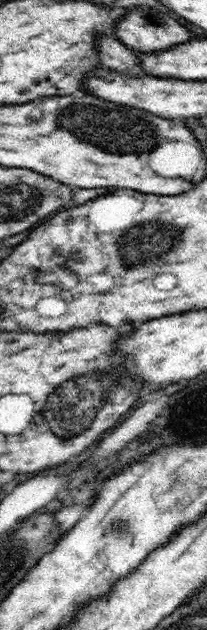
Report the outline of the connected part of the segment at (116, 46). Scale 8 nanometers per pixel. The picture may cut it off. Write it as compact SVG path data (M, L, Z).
M101 38L101 40L97 40L99 58L107 68L111 68L111 70L115 70L119 74L143 78L146 74L141 69L139 57L135 55L134 50L129 50L129 48L125 44L121 44L117 38Z

